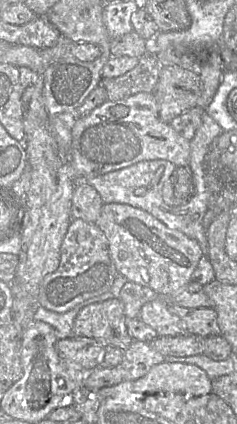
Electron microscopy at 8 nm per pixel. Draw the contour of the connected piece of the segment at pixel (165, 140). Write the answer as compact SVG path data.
M137 93L118 101L107 100L88 115L77 119L72 129L68 176L76 186L141 161L162 159L177 167L188 166L190 143L169 123L160 119L153 93Z

